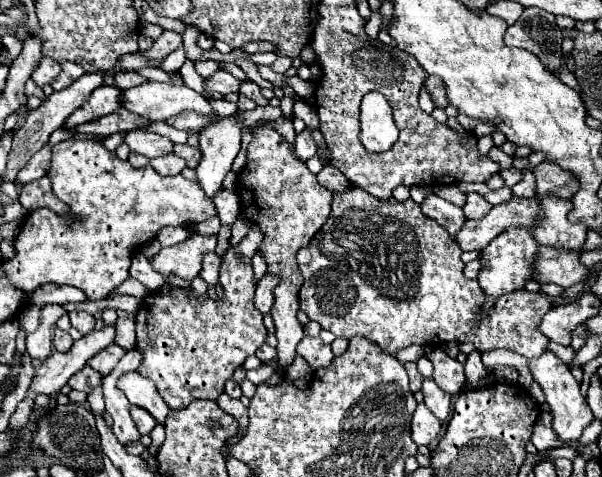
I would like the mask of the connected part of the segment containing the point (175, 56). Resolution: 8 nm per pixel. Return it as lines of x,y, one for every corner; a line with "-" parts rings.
182,45
179,49
169,53
167,57
163,57
163,61
159,63
159,69
161,69
161,71
167,71
167,73
169,73
169,71
177,71
177,69
181,69
183,61
185,61
185,49

